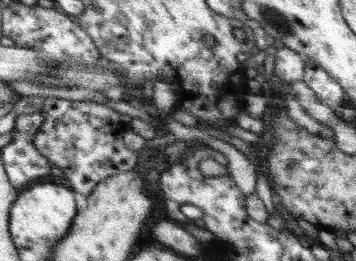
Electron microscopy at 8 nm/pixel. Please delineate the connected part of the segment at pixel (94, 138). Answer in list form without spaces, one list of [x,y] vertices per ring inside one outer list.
[[[48,97],[44,99],[40,113],[43,122],[33,135],[32,145],[46,159],[49,159],[52,165],[56,165],[64,171],[64,179],[70,182],[72,191],[76,191],[86,198],[89,197],[100,181],[104,181],[115,174],[124,174],[134,169],[136,163],[140,162],[138,152],[126,149],[123,144],[124,123],[120,121],[120,113],[116,113],[104,104]]]

